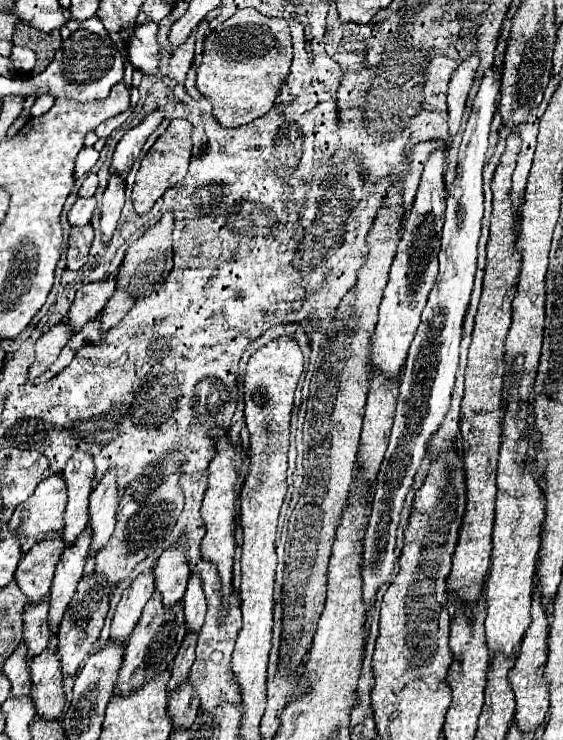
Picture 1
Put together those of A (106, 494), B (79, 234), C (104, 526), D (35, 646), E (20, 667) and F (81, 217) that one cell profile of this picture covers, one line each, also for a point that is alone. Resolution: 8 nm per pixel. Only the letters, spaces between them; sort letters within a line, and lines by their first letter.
A C
B
D
E
F

